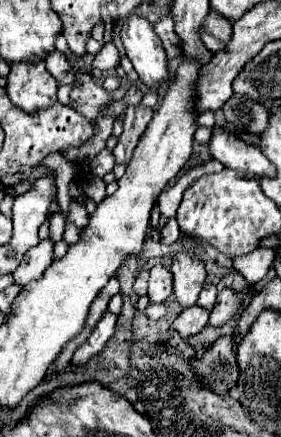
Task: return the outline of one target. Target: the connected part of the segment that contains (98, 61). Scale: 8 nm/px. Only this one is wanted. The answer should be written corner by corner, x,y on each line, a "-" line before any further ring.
113,41
107,42
104,47
95,55
92,62
93,68
102,71
116,69
120,65
119,52

